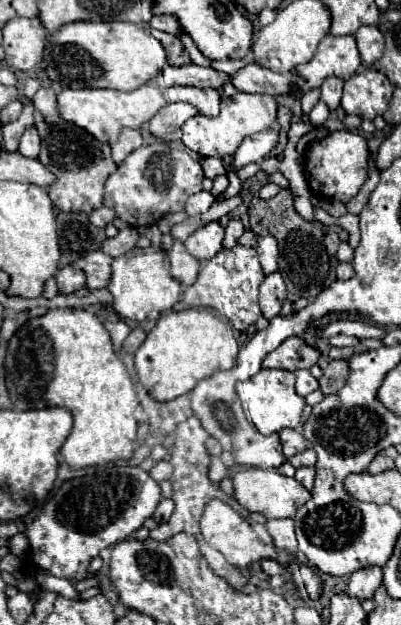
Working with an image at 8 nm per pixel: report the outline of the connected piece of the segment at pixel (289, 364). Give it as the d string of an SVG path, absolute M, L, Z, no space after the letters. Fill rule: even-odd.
M291 336L285 342L281 342L265 360L263 368L281 368L281 370L301 370L311 368L317 364L321 352L313 346L309 346L303 338Z

